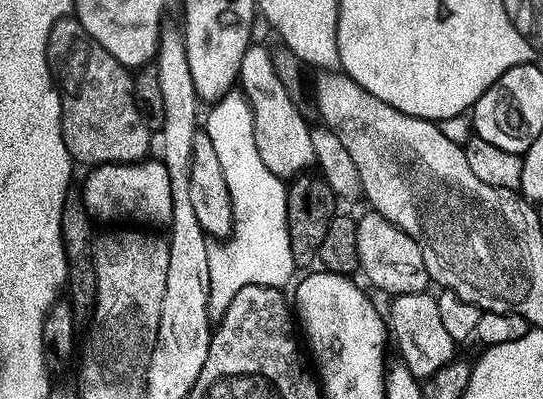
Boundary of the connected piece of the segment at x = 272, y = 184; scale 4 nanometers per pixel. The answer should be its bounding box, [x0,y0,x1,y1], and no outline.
[205,91,297,317]

